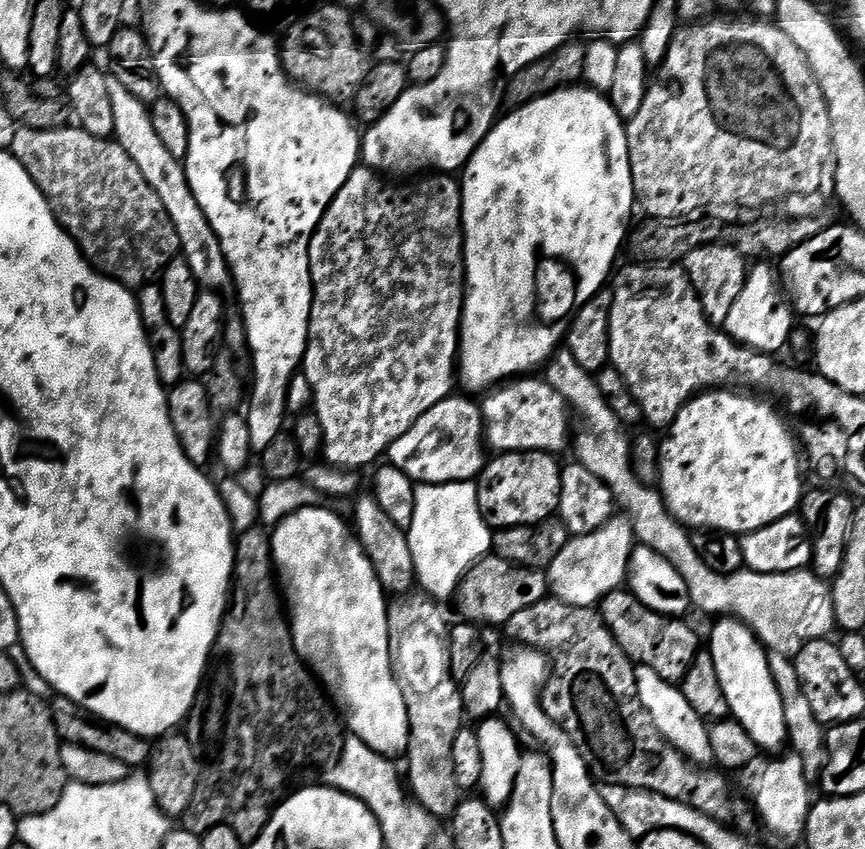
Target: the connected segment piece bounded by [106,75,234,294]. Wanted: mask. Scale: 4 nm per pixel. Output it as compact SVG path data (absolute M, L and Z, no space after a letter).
M114 75L108 76L106 86L110 89L110 106L114 106L114 139L122 146L122 150L126 150L126 154L130 154L134 166L142 170L142 178L150 182L154 194L162 198L162 206L166 206L166 214L170 214L174 230L178 230L182 259L188 263L190 270L194 270L196 283L204 290L227 293L227 288L231 289L234 284L232 269L202 206L198 206L198 198L194 198L194 190L190 190L182 161L174 158L174 154L166 150L162 138L158 138L149 105L134 98L134 94L130 94L130 90L126 90L126 86L122 86L122 82L118 82Z

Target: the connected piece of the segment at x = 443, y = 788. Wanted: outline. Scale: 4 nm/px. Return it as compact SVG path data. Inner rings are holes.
M412 590L405 595L397 595L395 599L389 603L388 606L388 633L390 634L390 658L392 659L392 669L396 675L396 680L400 683L402 694L406 698L406 714L410 722L410 742L408 743L408 750L406 753L406 761L408 760L408 776L406 772L406 784L410 789L411 795L414 797L415 803L424 808L432 817L450 818L456 813L456 808L459 806L462 799L462 789L458 786L458 782L454 778L454 738L458 738L458 730L465 727L466 713L464 711L464 703L460 697L460 684L452 676L452 667L450 666L450 654L448 653L448 633L450 631L449 625L443 624L442 621L436 617L437 605L423 591Z

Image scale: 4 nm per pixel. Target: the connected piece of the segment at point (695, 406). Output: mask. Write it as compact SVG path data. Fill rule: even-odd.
M740 390L701 392L689 400L688 405L676 415L675 422L667 425L668 437L659 441L658 492L663 507L689 529L743 534L791 516L801 507L806 487L800 477L802 452L798 441L790 428L788 432L784 425L785 417L779 411L776 413L767 399L755 400L752 396L755 395Z

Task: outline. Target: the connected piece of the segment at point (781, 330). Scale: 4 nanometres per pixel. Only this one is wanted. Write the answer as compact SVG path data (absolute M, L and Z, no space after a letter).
M756 262L751 265L748 277L744 279L742 294L738 294L730 314L726 314L726 322L722 328L732 340L745 348L753 348L754 351L765 354L780 354L780 351L788 348L788 339L793 334L794 312L782 291L782 281L777 269L768 264L771 263Z

